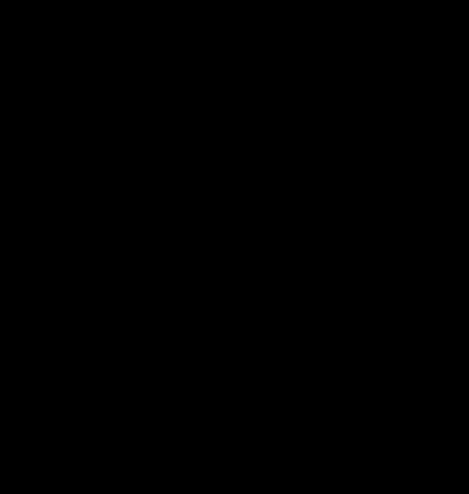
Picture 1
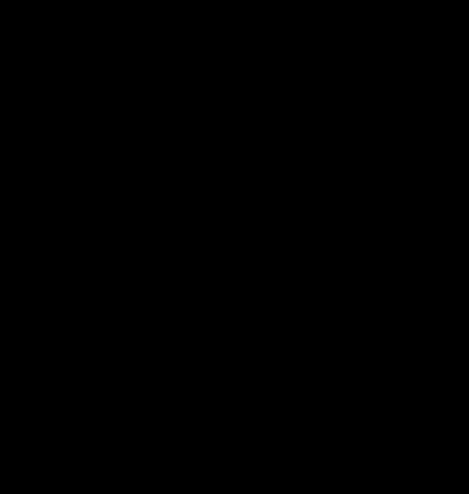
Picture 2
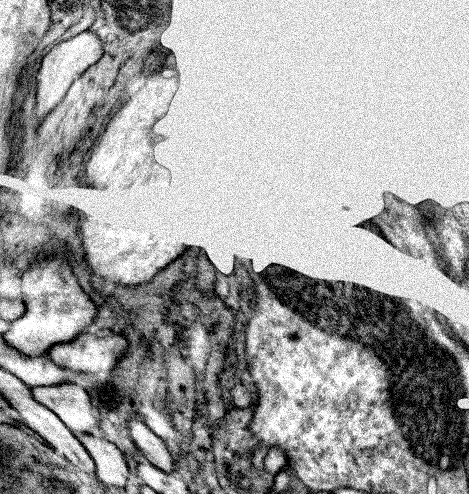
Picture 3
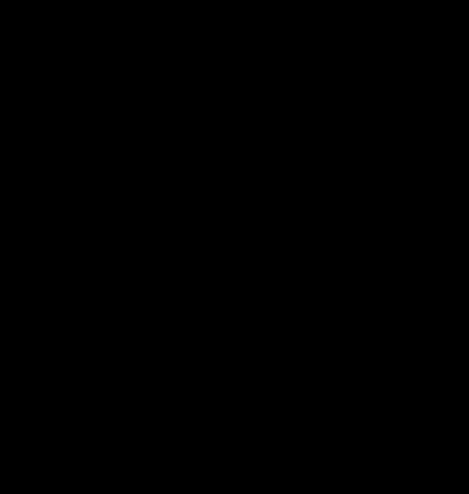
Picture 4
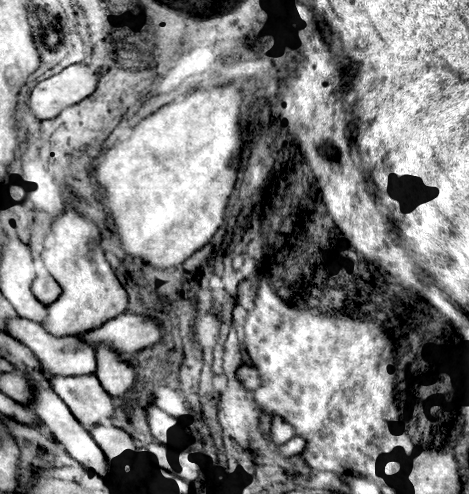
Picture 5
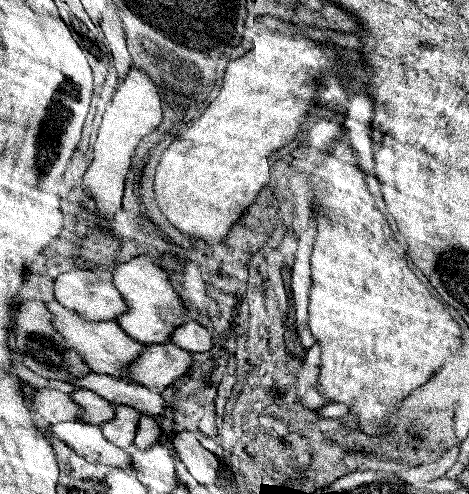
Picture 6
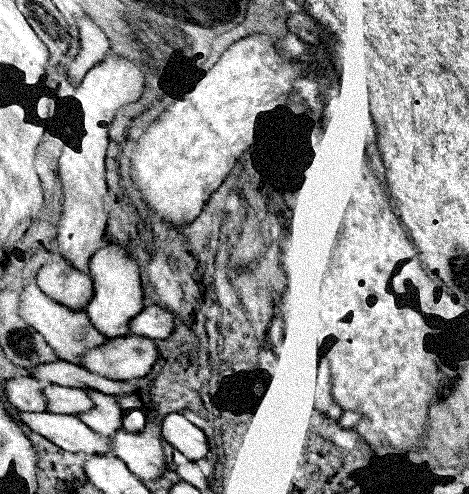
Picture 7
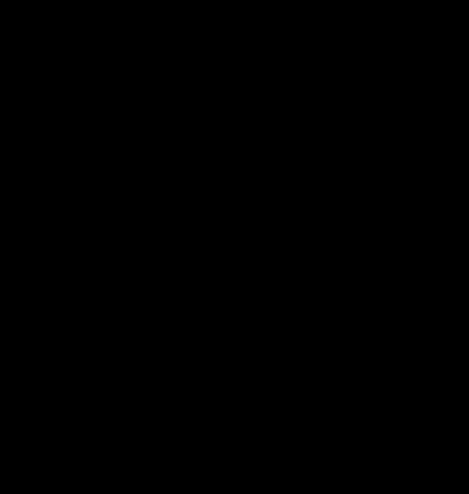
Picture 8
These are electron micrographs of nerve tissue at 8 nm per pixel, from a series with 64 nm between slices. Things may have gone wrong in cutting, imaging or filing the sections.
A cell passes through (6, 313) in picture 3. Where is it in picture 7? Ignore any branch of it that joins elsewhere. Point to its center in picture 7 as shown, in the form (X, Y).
(69, 287)

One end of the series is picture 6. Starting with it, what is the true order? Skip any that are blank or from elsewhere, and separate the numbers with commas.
6, 7, 5, 3

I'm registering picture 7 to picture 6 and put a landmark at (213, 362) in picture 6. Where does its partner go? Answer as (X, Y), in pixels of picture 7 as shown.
(191, 344)

